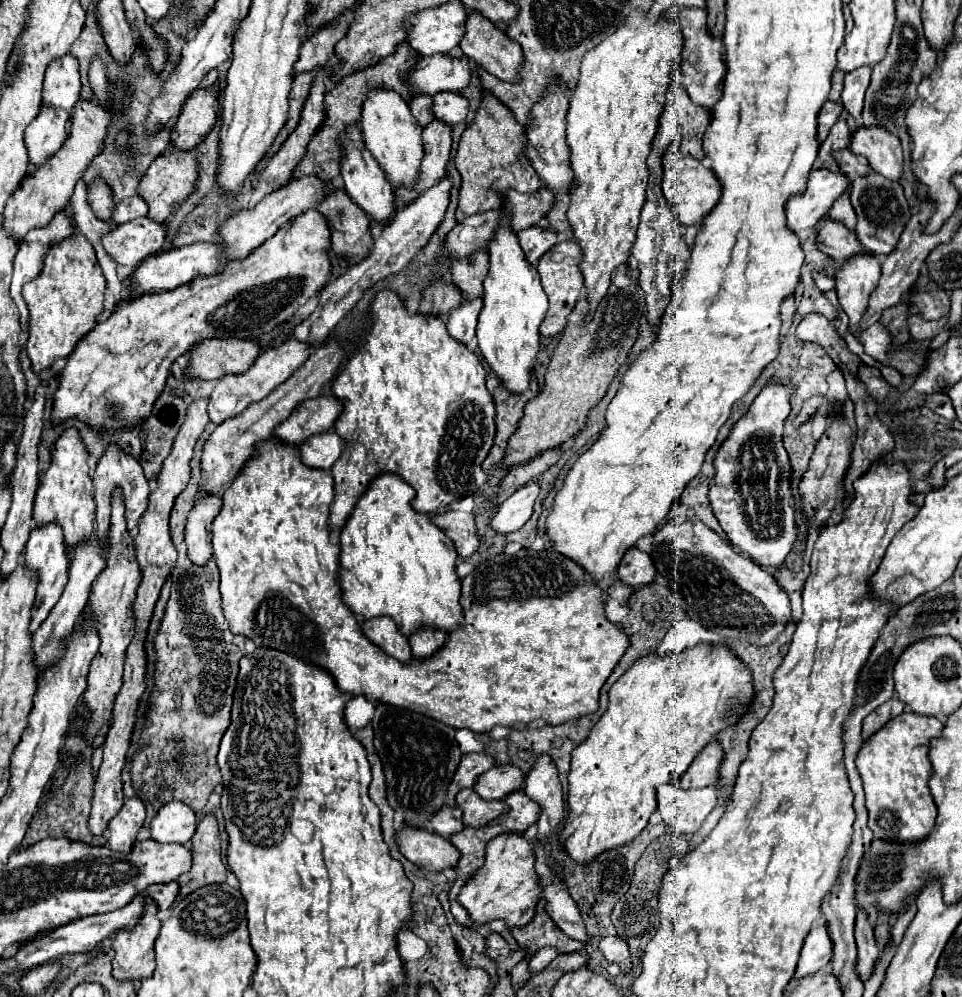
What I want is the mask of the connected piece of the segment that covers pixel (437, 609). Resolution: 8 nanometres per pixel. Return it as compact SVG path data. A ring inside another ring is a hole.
M380 474L376 476L366 492L356 502L354 510L350 512L346 524L340 532L340 568L338 568L338 584L342 588L344 602L352 612L360 614L362 618L370 620L376 616L390 616L400 632L408 636L412 656L426 658L434 654L444 642L446 632L454 630L462 622L462 608L460 608L460 578L456 578L456 548L436 524L432 524L428 514L416 512L410 504L414 498L414 490L396 474Z

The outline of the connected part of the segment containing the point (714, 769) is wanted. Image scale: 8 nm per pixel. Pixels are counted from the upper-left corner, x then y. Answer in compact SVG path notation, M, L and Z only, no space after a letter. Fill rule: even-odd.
M718 742L708 744L708 748L702 748L700 756L692 762L692 768L684 772L684 776L678 776L674 784L678 788L704 788L704 786L714 786L718 782L718 768L722 762L722 748Z

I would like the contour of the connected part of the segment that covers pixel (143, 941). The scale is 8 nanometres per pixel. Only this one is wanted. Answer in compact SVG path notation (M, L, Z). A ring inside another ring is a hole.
M152 900L144 902L144 916L136 928L118 932L112 940L112 976L116 980L144 980L154 972L154 942L160 930L158 908Z

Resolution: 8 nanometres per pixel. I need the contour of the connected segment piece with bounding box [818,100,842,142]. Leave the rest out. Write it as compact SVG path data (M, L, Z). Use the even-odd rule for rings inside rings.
M830 100L824 104L824 108L820 108L820 116L818 116L818 140L820 142L828 136L830 126L838 120L840 114L842 114L842 106Z

